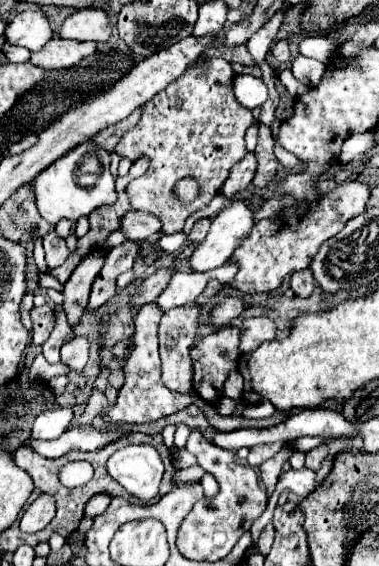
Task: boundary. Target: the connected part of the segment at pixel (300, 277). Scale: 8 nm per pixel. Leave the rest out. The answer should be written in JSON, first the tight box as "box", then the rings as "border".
{"box":[291,269,315,297],"border":[[[309,269],[305,271],[297,271],[291,275],[291,289],[295,291],[297,297],[309,297],[315,289],[315,279],[313,273]]]}

